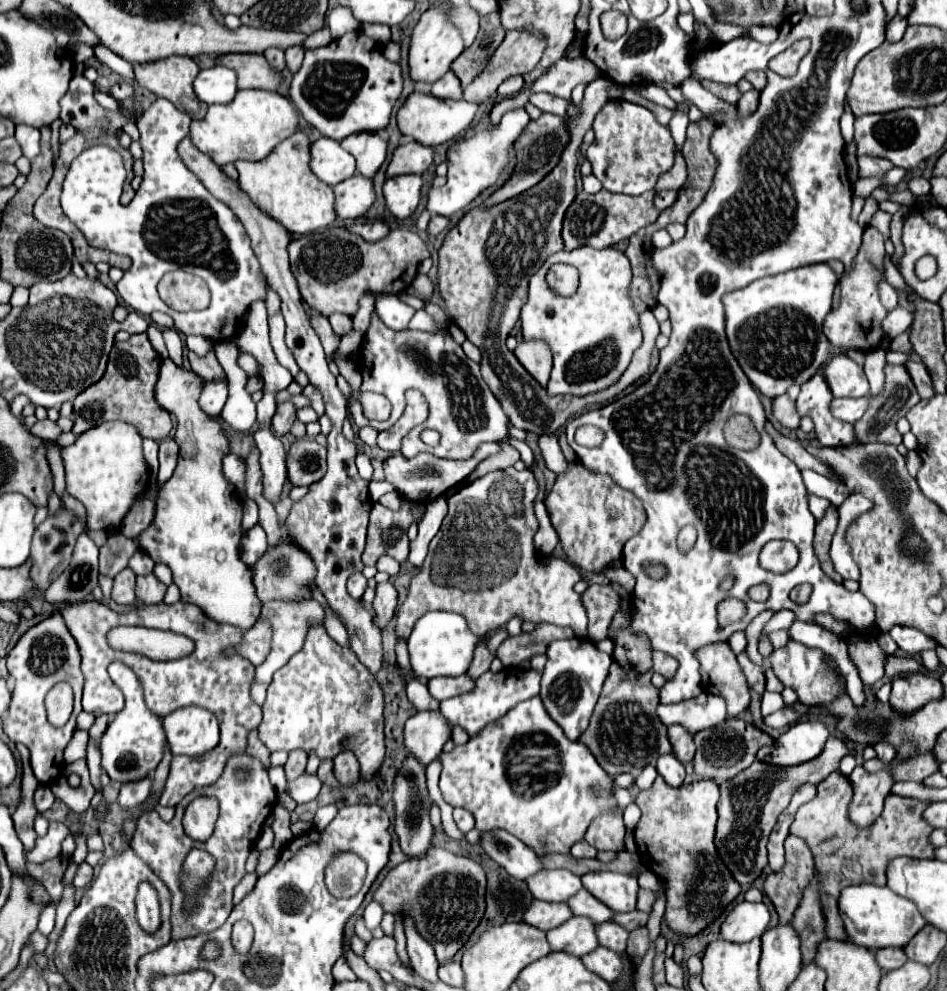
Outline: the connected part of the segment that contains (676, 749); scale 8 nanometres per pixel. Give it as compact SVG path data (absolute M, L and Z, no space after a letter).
M671 725L669 727L669 741L673 747L673 755L681 761L681 763L689 763L693 761L695 755L695 743L693 743L693 735L687 733L681 725Z

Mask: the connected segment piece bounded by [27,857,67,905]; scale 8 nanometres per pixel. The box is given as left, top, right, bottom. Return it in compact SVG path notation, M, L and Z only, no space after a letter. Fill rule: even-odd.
M65 857L47 861L47 863L41 863L41 865L33 865L31 861L27 861L29 875L37 877L43 883L43 887L51 895L53 905L57 905L61 901L61 895L63 895L63 883L61 883L61 879L63 879L65 869L67 869L67 859Z

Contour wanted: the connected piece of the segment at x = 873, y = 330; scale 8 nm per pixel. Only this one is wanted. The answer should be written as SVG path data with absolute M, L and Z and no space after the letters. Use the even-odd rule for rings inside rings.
M871 225L865 229L863 245L857 255L855 267L849 275L843 275L843 279L841 279L841 303L837 309L833 309L825 317L823 333L827 335L827 339L833 345L843 347L845 351L849 351L849 349L871 351L871 349L877 349L883 339L881 321L885 319L887 311L881 305L879 293L877 293L877 281L883 275L883 255L885 255L883 241L885 241L885 237L881 237L881 233L877 233L877 229L873 229Z

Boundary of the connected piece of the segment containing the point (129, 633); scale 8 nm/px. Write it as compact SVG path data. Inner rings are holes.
M117 627L107 633L111 649L145 655L153 661L179 659L193 651L193 641L185 635L147 627Z

